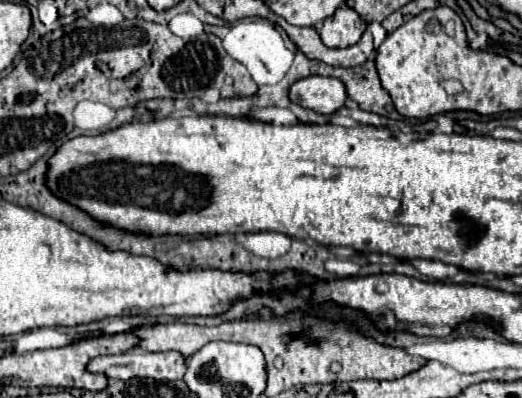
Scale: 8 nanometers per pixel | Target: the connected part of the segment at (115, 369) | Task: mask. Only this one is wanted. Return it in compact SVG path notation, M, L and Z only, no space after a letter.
M133 348L115 356L97 356L87 364L87 370L103 372L107 378L121 380L183 380L187 358L177 352L147 352L141 348Z

